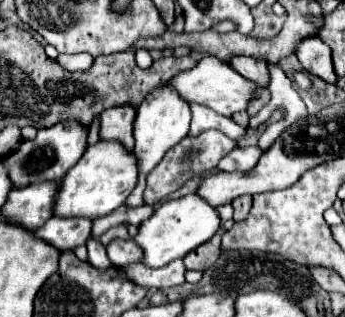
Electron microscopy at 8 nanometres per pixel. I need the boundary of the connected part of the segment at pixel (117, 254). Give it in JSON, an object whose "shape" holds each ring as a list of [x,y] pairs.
{"shape":[[[115,239],[109,247],[107,247],[107,255],[111,259],[113,265],[117,267],[125,267],[125,265],[133,265],[139,263],[139,259],[143,259],[143,249],[135,243],[135,241],[121,241]]]}

